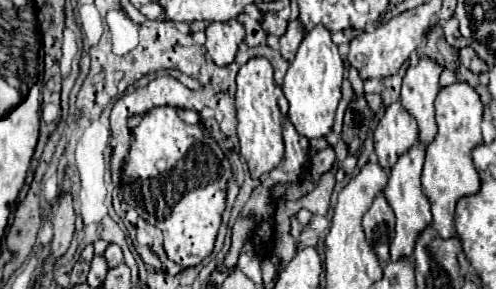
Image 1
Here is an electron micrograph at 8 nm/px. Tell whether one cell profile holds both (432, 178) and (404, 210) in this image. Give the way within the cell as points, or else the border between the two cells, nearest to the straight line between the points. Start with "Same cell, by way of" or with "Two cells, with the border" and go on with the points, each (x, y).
Two cells, with the border (426, 145), (426, 154), (424, 157), (421, 184), (422, 189), (425, 191), (426, 197), (429, 197), (430, 200), (430, 209), (432, 212), (431, 222)

